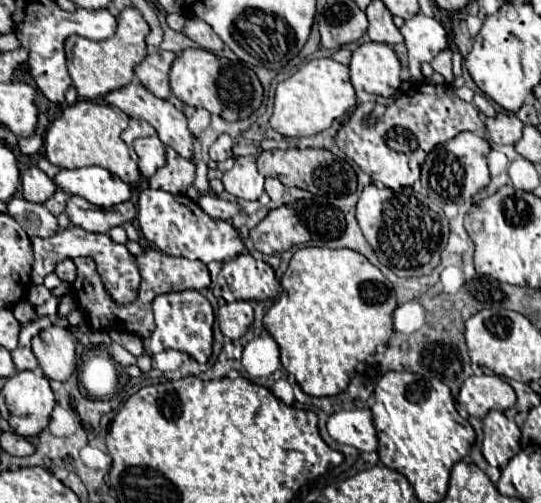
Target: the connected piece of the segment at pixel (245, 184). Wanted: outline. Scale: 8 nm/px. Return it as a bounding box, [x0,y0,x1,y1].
[222,156,264,200]

